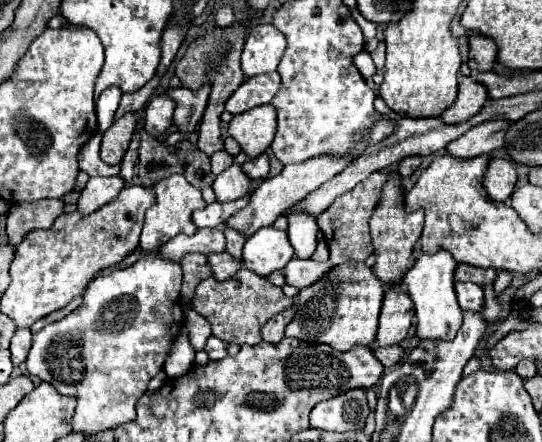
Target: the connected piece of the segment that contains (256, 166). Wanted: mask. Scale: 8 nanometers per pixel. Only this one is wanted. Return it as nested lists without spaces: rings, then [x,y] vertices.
[[[264,153],[264,155],[260,155],[260,157],[256,157],[256,159],[248,159],[244,165],[242,165],[242,169],[244,169],[244,173],[248,175],[248,177],[252,177],[252,179],[266,179],[268,177],[268,155]]]

